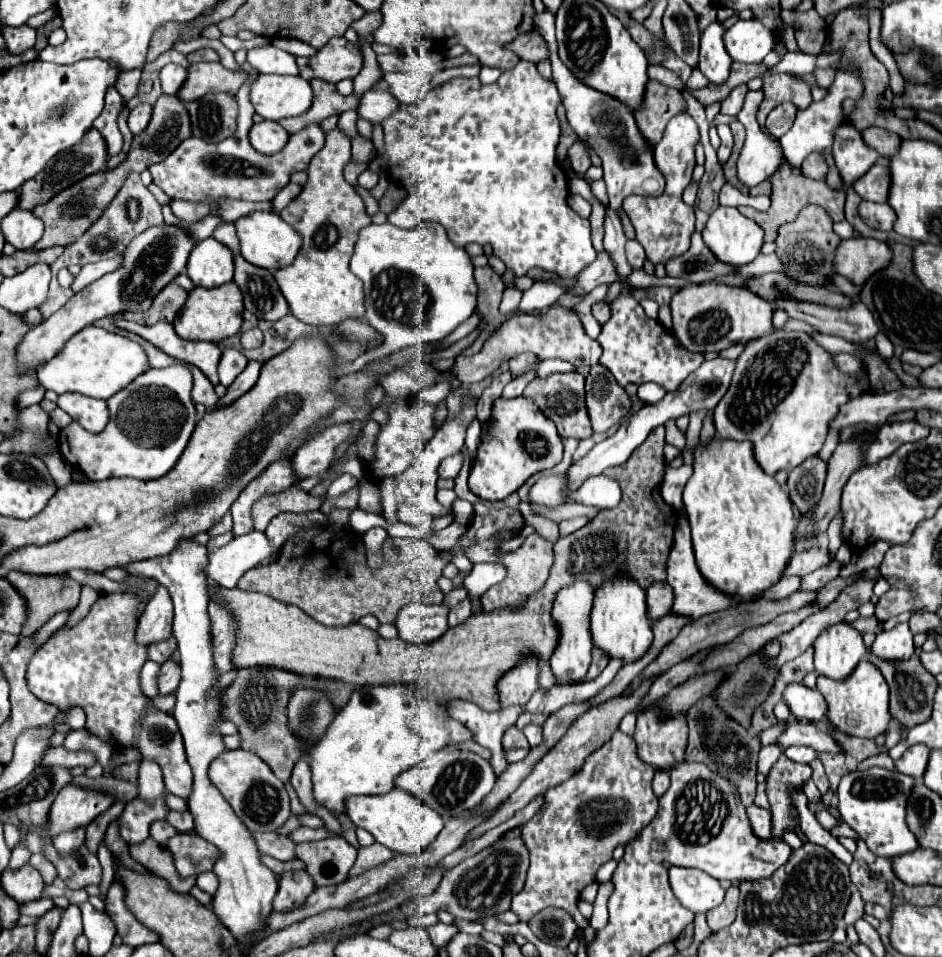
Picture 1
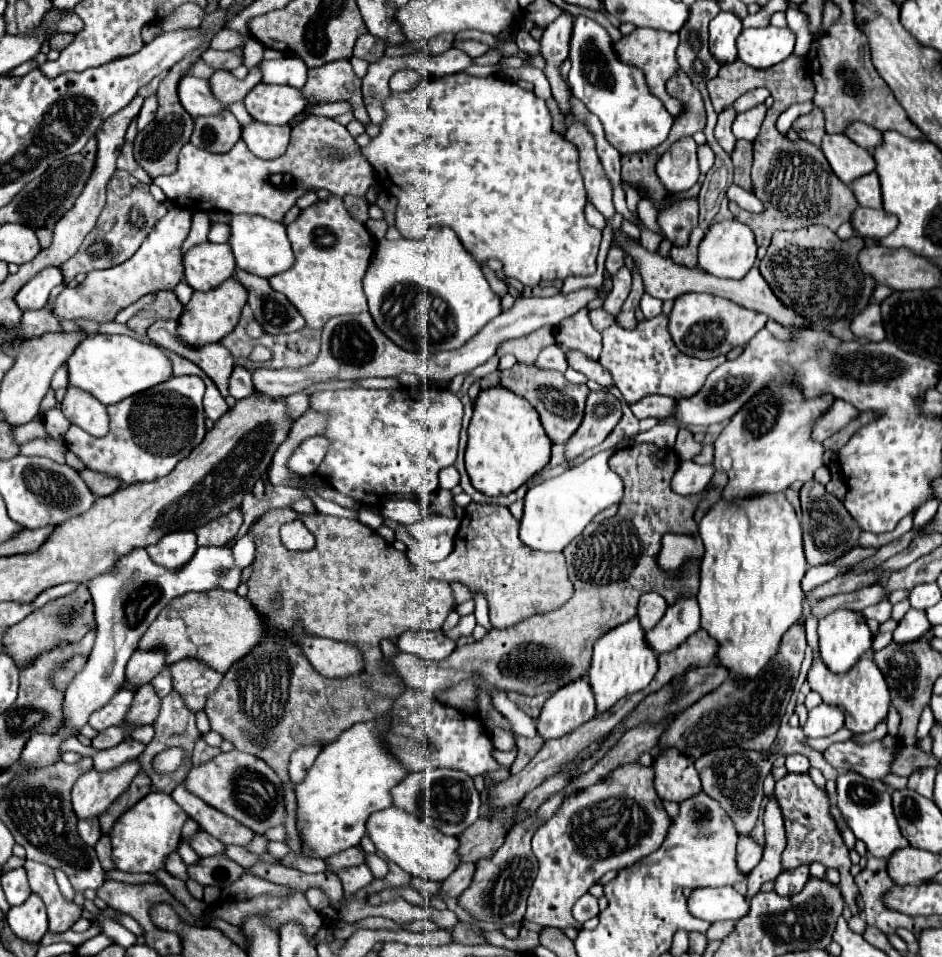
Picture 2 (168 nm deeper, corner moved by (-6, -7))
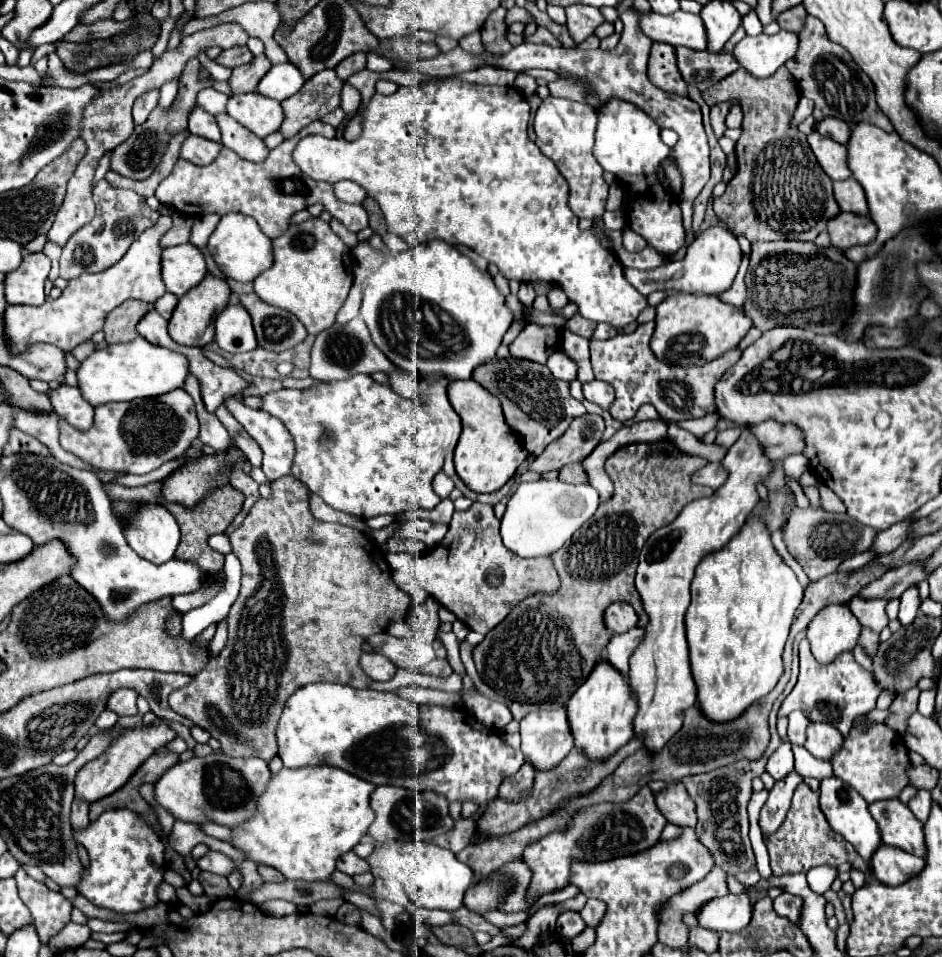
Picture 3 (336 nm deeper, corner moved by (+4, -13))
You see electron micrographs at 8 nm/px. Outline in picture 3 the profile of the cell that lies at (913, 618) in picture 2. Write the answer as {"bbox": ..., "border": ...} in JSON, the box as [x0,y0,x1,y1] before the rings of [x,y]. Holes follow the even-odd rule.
{"bbox":[898,586,920,626],"border":[[[910,586],[910,588],[900,596],[900,614],[898,614],[900,624],[902,624],[902,626],[912,624],[914,618],[918,616],[918,608],[920,608],[918,590],[916,590],[916,586]]]}

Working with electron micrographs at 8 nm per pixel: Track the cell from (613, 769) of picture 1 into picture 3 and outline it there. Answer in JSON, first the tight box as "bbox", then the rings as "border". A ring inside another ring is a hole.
{"bbox":[522,786,666,900],"border":[[[642,786],[628,802],[604,802],[578,810],[572,814],[564,830],[546,834],[526,846],[522,860],[532,872],[532,882],[528,886],[526,898],[540,900],[546,894],[564,890],[570,884],[570,870],[574,862],[608,862],[648,850],[660,840],[664,826],[666,818],[656,808],[654,794],[648,786]]]}

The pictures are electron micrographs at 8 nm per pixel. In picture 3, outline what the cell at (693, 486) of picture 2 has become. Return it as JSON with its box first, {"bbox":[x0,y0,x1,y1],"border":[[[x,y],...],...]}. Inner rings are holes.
{"bbox":[692,464,726,488],"border":[[[706,464],[704,468],[700,468],[696,474],[692,474],[692,484],[702,484],[702,486],[710,486],[710,488],[718,488],[722,482],[726,480],[726,470],[720,464]]]}

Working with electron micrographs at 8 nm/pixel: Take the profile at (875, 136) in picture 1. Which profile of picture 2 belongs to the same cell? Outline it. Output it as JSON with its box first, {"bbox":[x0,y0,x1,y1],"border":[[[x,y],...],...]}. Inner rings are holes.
{"bbox":[844,124,882,150],"border":[[[850,124],[850,128],[846,128],[844,134],[866,150],[876,148],[882,142],[882,132],[878,132],[876,128],[870,128],[868,124]]]}

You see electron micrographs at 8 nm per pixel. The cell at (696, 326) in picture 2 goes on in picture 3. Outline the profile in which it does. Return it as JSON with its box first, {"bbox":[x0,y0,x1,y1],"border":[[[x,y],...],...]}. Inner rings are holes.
{"bbox":[650,292,752,366],"border":[[[670,292],[668,298],[656,306],[656,330],[650,346],[660,360],[678,366],[700,366],[736,348],[750,328],[752,320],[742,310],[720,302],[716,296]]]}

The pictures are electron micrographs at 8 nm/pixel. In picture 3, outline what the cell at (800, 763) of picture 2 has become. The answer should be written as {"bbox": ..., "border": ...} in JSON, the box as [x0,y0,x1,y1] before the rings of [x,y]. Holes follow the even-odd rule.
{"bbox":[766,742,794,780],"border":[[[784,742],[770,758],[768,758],[768,766],[766,770],[772,774],[774,780],[782,780],[786,778],[792,770],[794,770],[794,756],[790,750],[790,744]]]}

